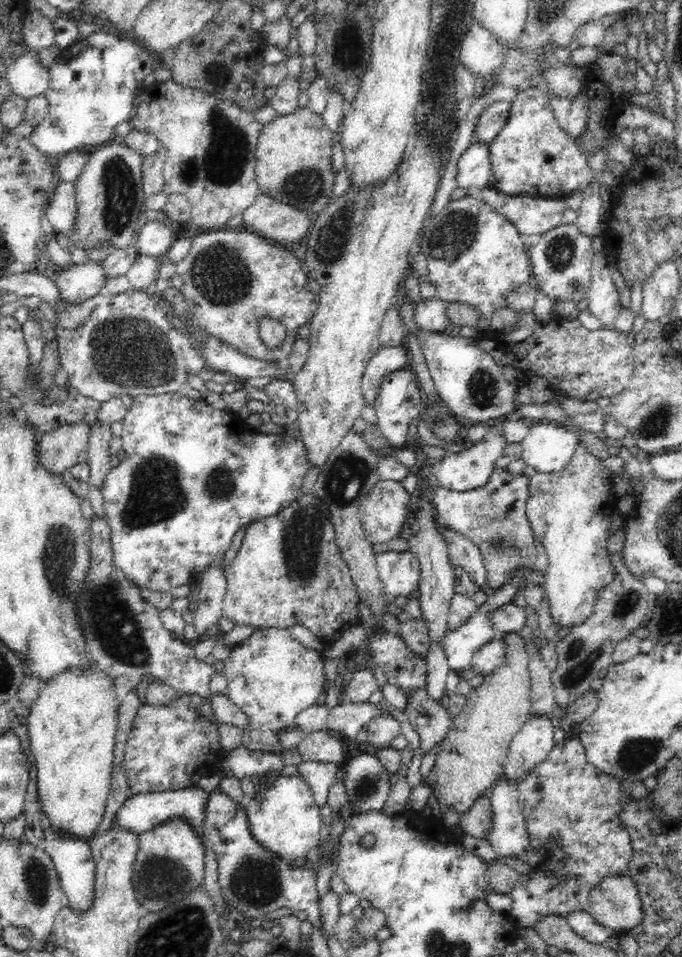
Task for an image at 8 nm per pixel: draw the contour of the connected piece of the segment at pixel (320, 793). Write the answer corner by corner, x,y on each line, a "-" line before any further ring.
302,761
298,766
298,774
309,785
313,798
319,807
327,803
329,789
339,779
340,764
330,762

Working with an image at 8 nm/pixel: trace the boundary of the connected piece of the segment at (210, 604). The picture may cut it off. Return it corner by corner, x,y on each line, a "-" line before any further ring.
221,563
218,566
206,568
205,572
198,578
197,584
200,586
197,599
198,608
193,613
193,623
199,634
198,641
202,640
200,637
209,636
218,627
217,622
223,616
223,604
228,584
225,574
224,566

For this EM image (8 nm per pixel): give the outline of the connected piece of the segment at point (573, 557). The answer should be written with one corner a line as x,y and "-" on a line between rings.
577,446
574,456
560,472
538,472
529,476
529,497
526,505
528,523
548,555
546,581
543,588
549,599
548,617
558,628
581,625
593,613
593,604
600,592
614,580
615,572
607,545
610,536
611,515
616,511
618,498
611,490
614,475
608,472
597,457

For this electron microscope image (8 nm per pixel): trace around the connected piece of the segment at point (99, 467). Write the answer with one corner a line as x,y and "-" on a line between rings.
95,422
91,426
87,446
87,463
90,471
87,483
90,487
96,486
96,488
101,488
106,474
112,470
112,466
110,465
110,456
112,454
109,451
112,437
110,425
104,426

